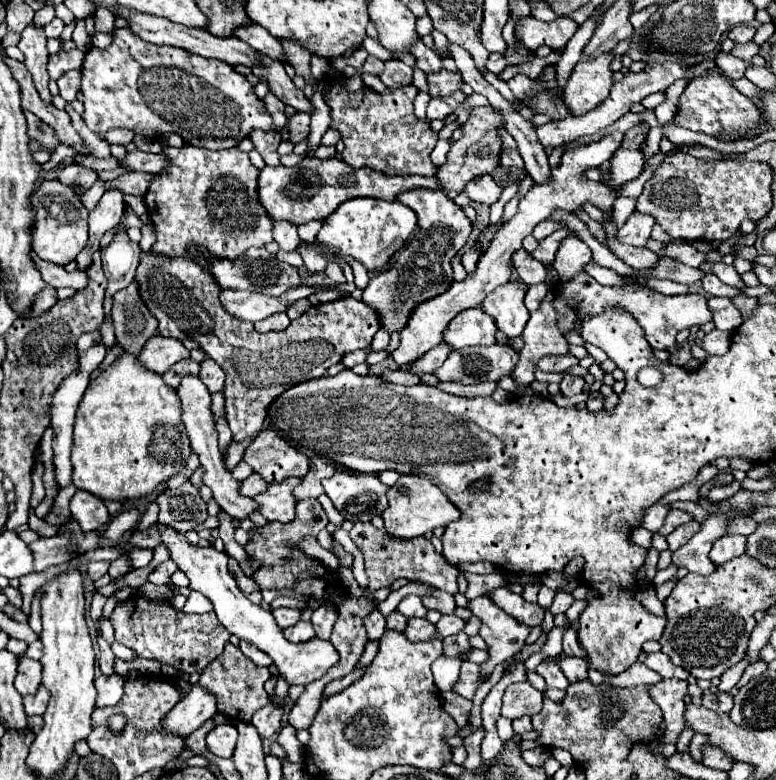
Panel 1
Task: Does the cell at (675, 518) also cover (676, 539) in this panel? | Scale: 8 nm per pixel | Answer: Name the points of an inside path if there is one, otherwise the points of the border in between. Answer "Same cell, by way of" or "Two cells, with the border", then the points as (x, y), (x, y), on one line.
Two cells, with the border (666, 536), (674, 531), (674, 529), (680, 527), (680, 525), (693, 519)

